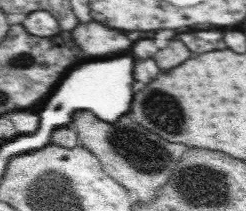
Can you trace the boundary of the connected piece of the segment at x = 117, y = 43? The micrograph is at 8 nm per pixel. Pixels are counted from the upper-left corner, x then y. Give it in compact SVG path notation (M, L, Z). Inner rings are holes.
M79 23L73 31L73 41L75 45L85 53L85 55L111 55L111 53L121 53L127 51L133 41L129 41L123 33L107 29L105 25L99 23Z

